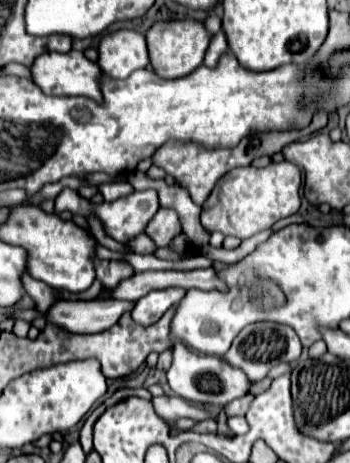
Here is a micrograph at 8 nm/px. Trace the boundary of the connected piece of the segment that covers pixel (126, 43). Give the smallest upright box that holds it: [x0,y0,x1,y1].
[99,29,149,79]

